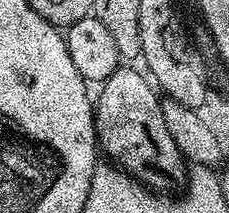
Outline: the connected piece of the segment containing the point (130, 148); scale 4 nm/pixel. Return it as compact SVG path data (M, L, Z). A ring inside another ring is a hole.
M120 65L98 88L99 99L94 100L93 110L95 113L95 137L101 148L102 154L107 155L112 164L118 167L131 178L143 184L144 187L156 192L167 193L184 182L185 160L183 154L173 145L173 137L169 137L169 128L165 125L163 106L152 80L142 70L134 71L134 66Z

